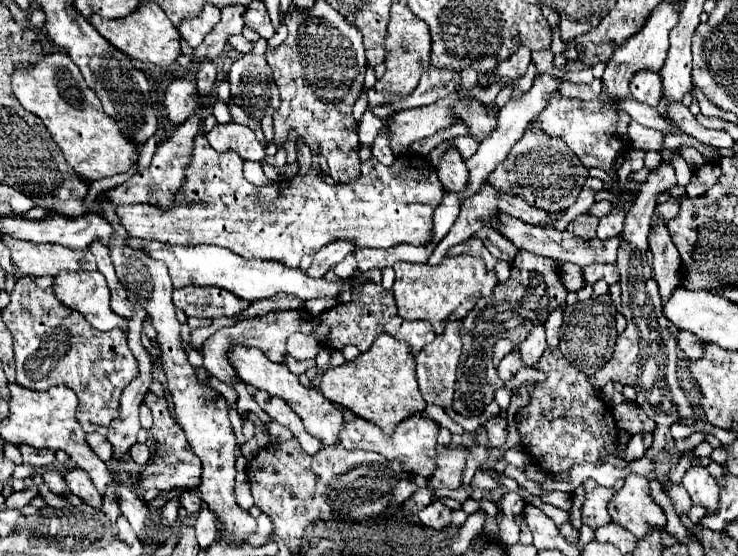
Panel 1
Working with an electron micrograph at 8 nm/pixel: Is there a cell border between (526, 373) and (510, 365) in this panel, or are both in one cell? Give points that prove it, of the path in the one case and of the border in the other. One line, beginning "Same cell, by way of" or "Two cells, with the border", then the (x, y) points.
Two cells, with the border (505, 382), (512, 380), (512, 378), (514, 378), (514, 376), (517, 374), (517, 372), (521, 369), (523, 365)

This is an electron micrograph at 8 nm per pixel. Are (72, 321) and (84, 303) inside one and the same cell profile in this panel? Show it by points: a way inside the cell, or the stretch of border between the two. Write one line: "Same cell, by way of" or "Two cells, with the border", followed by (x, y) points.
Two cells, with the border (52, 287), (54, 296), (60, 301), (60, 304), (63, 304), (70, 310), (80, 312), (96, 330), (108, 331), (114, 328), (121, 328), (127, 331)

